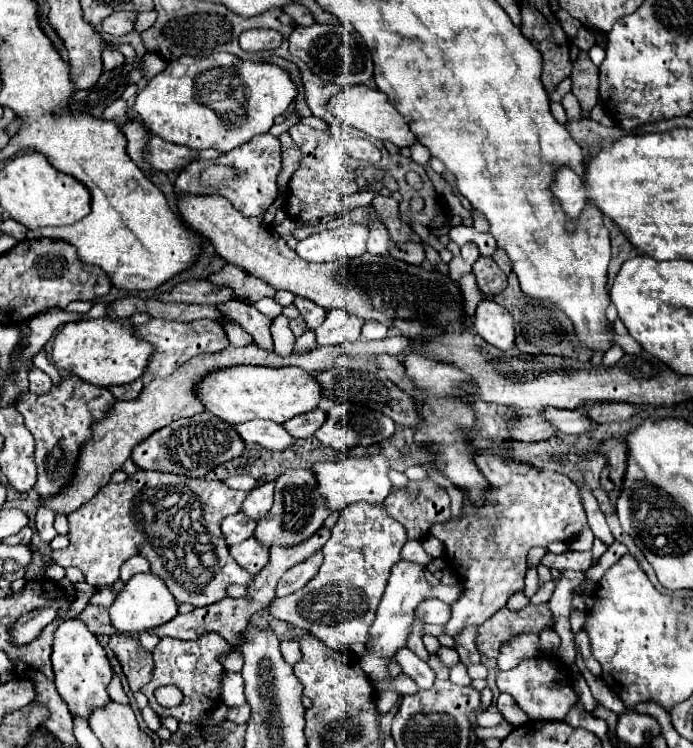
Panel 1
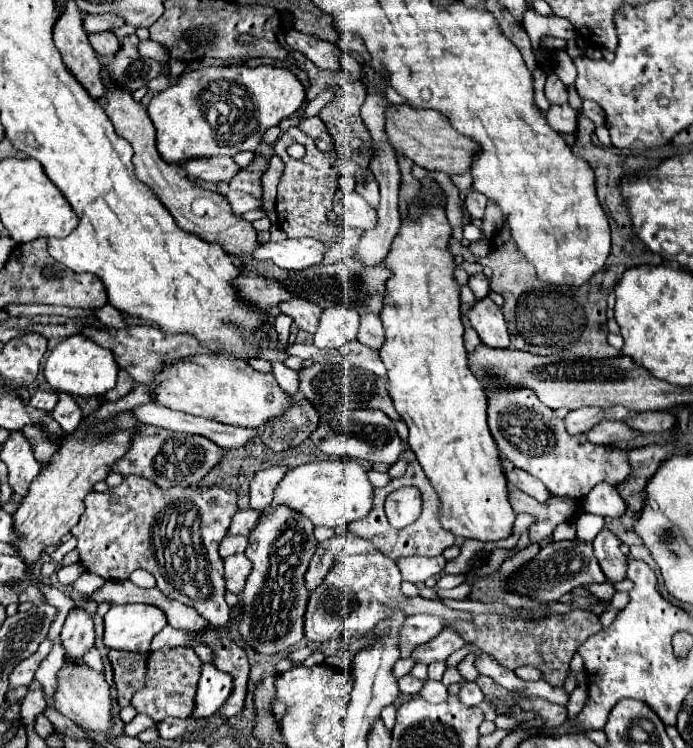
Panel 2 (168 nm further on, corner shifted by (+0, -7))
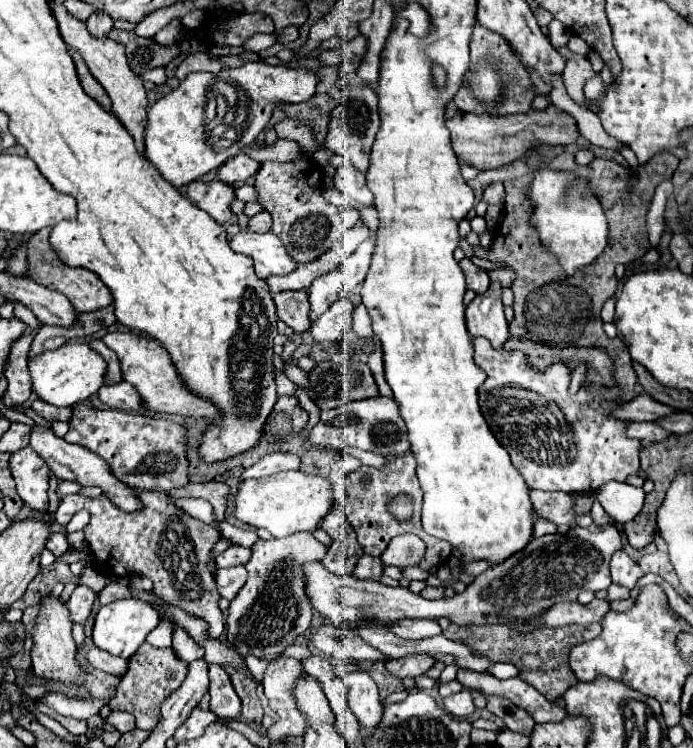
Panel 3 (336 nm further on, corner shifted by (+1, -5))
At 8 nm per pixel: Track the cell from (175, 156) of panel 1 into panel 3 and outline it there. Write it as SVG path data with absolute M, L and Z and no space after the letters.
M240 153L236 157L232 157L226 165L222 165L218 169L218 179L228 183L228 185L238 185L238 183L244 183L248 177L256 175L256 171L260 169L262 165L254 159L250 159L248 155Z

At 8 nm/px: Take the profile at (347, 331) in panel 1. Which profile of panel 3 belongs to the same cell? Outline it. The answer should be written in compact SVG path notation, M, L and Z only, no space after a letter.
M342 297L338 301L334 301L330 305L330 309L326 313L322 313L322 317L318 317L318 321L312 325L310 333L312 333L314 341L316 343L340 341L344 337L344 333L348 333L352 329L352 311L354 311L354 305L350 303L350 299Z

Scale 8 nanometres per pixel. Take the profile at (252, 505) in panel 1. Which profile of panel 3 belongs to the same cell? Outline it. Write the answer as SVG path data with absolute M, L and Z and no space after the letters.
M268 453L264 455L258 463L254 463L252 467L248 467L242 473L242 479L246 477L258 477L258 475L272 475L278 471L290 471L290 469L298 469L300 465L300 457L292 453Z

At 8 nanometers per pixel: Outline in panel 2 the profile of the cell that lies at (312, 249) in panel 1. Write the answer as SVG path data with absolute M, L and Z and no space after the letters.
M307 237L285 239L281 243L261 243L261 247L253 251L253 257L261 261L273 261L277 267L287 271L299 271L319 265L325 259L325 251L329 251L329 243Z

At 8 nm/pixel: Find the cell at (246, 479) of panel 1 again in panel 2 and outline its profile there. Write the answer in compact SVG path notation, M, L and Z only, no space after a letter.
M253 509L246 511L238 510L232 517L232 523L228 530L231 535L247 535L251 533L251 529L257 524L259 513Z

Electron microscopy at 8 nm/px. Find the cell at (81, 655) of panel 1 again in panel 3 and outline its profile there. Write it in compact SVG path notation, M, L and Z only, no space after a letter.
M78 585L72 595L70 595L70 601L66 603L68 609L70 609L70 619L74 623L84 623L86 617L90 615L90 609L92 609L92 603L96 599L96 593L86 587L86 585Z

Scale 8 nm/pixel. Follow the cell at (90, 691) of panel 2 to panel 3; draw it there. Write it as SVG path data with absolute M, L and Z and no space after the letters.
M50 595L46 601L40 601L40 611L34 621L34 629L30 633L32 643L34 643L32 651L30 651L30 659L32 659L32 669L38 677L46 677L52 681L62 681L62 683L84 677L84 673L80 671L80 667L74 661L76 643L74 643L70 631L72 631L72 621L70 621L70 613L68 613L66 605L54 595Z

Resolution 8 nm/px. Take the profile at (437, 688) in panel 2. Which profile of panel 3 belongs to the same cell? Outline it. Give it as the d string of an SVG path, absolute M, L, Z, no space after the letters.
M462 689L454 697L446 697L444 699L444 709L454 717L468 717L468 715L472 715L476 711L472 695L470 695L468 689Z

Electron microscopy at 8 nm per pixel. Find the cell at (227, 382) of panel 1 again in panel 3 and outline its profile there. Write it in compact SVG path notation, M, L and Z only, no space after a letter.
M108 331L104 333L102 341L118 355L122 377L138 391L142 403L148 411L154 413L176 413L176 415L190 415L190 417L218 417L218 409L214 409L208 401L194 397L182 389L182 381L178 381L178 373L174 373L174 365L170 365L170 357L162 353L162 347L152 341L138 337L130 331Z

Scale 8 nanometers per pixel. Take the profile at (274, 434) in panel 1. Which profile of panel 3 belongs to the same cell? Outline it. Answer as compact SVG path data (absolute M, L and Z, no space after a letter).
M120 381L116 385L102 385L98 389L98 399L112 409L144 411L144 405L142 405L136 389L126 381Z

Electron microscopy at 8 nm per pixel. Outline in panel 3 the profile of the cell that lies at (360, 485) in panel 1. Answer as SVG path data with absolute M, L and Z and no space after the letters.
M286 471L260 479L244 479L234 499L234 517L250 527L264 527L274 537L286 537L296 531L314 531L322 517L332 509L336 493L334 477L306 475L302 471Z

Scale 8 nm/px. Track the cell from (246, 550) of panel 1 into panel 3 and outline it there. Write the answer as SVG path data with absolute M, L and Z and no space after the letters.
M244 567L218 569L218 571L216 571L216 575L214 575L214 579L216 579L218 593L220 593L224 599L232 601L232 599L238 595L238 591L242 589L242 585L246 583L248 573L246 573L246 569L244 569Z

